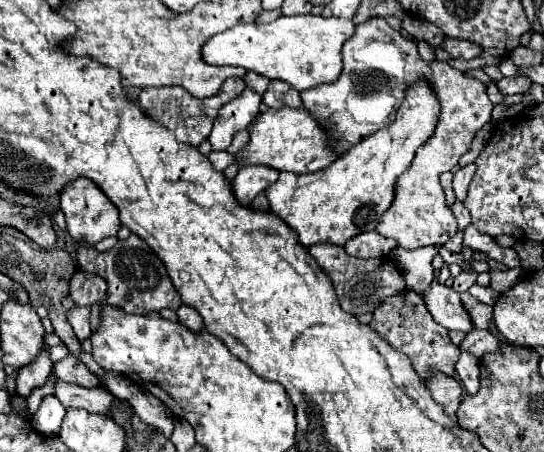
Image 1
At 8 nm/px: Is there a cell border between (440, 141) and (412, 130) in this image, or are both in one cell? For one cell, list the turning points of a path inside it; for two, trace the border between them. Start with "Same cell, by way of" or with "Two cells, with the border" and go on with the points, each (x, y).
Two cells, with the border (437, 98), (440, 112), (435, 131), (427, 142), (417, 150), (415, 158), (412, 159), (411, 166), (405, 170)

